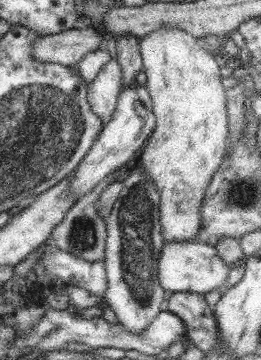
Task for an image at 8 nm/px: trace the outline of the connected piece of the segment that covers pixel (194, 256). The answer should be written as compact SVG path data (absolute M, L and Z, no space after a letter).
M197 240L165 241L157 261L159 287L167 294L191 292L205 295L213 289L222 290L230 267L219 258L215 247Z

